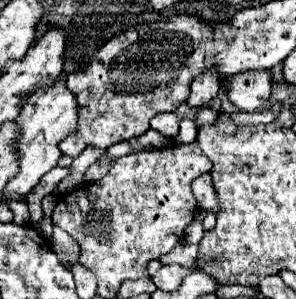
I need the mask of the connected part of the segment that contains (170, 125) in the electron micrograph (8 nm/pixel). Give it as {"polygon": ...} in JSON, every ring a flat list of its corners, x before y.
{"polygon":[[164,113,164,115,156,115,150,123,150,127,158,133,162,133,164,137,176,137,178,129,180,129,180,119,174,113]]}

